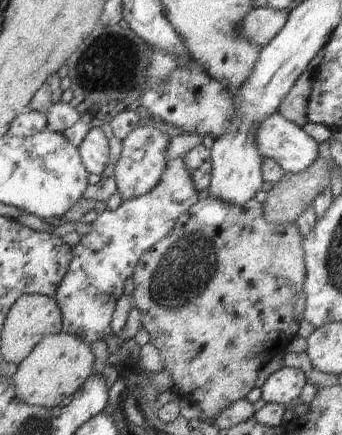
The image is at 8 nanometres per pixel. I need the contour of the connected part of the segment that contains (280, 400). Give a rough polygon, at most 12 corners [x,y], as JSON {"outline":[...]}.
{"outline":[[283,367],[265,381],[264,402],[286,408],[307,380],[302,369]]}

